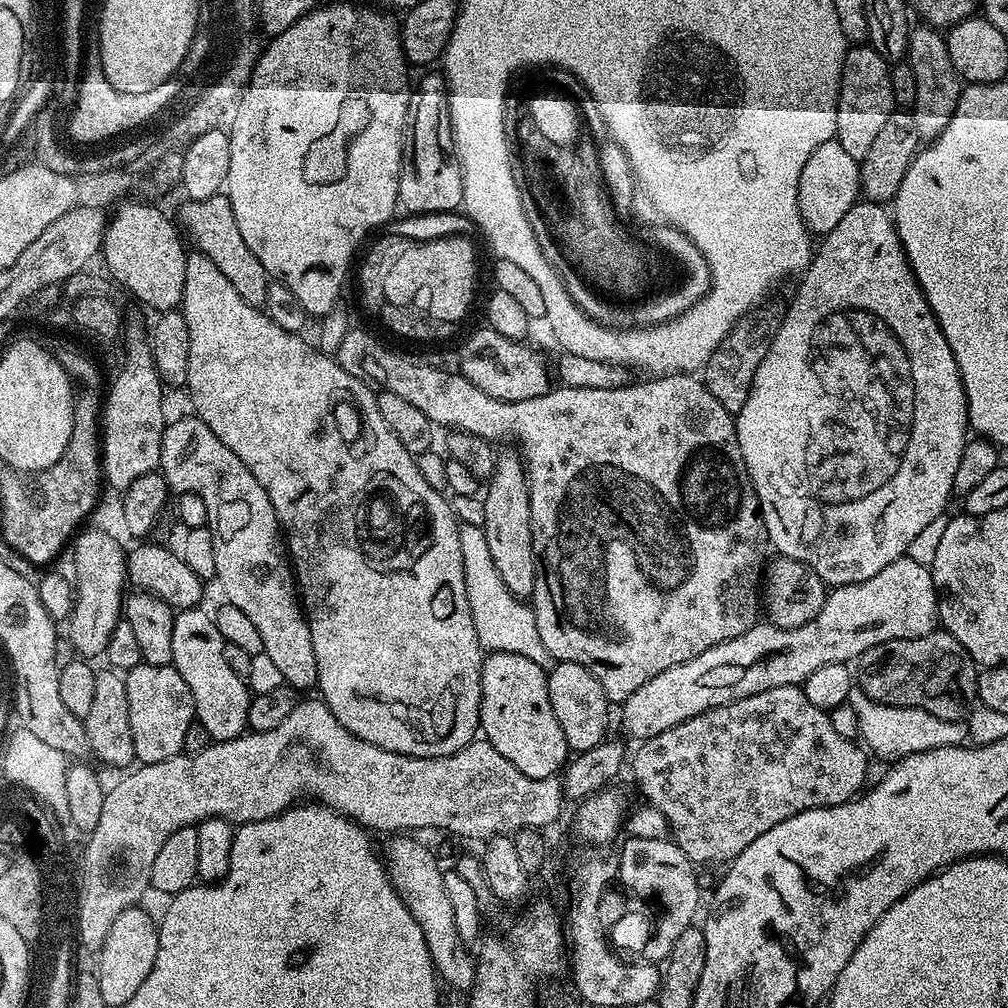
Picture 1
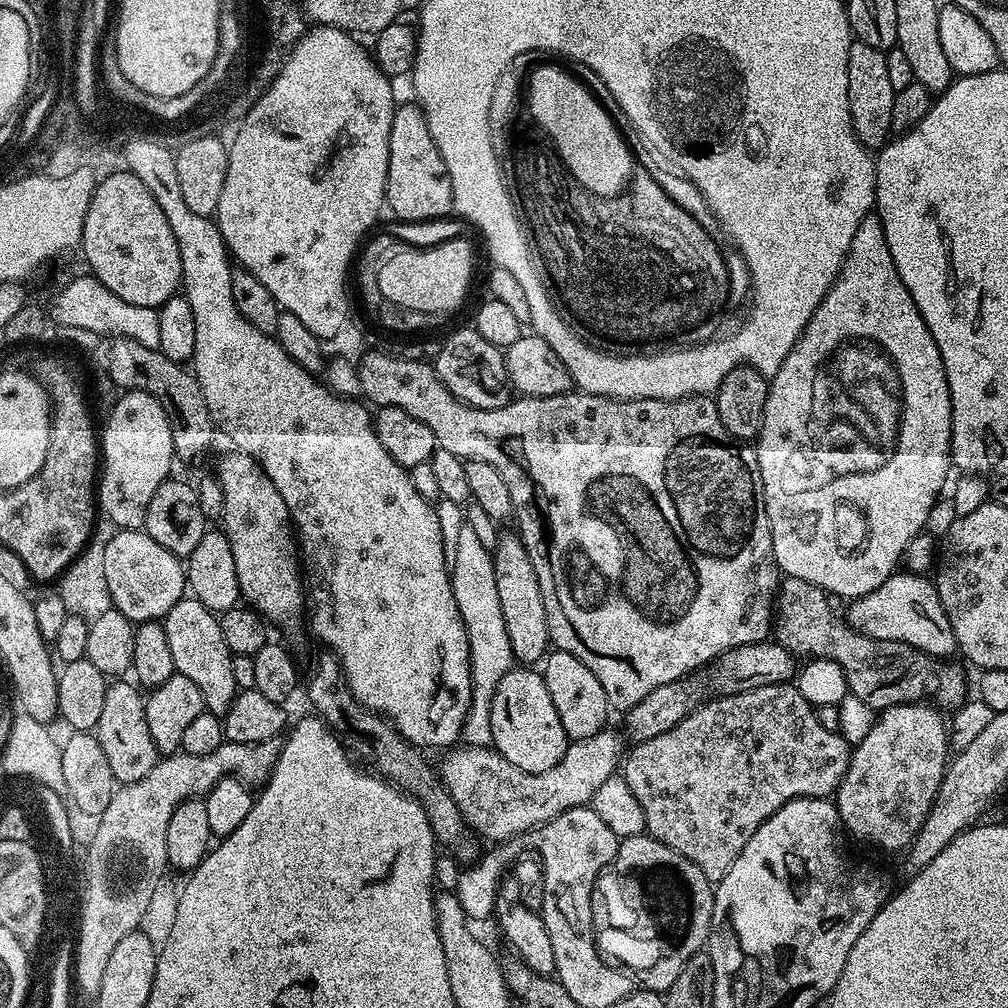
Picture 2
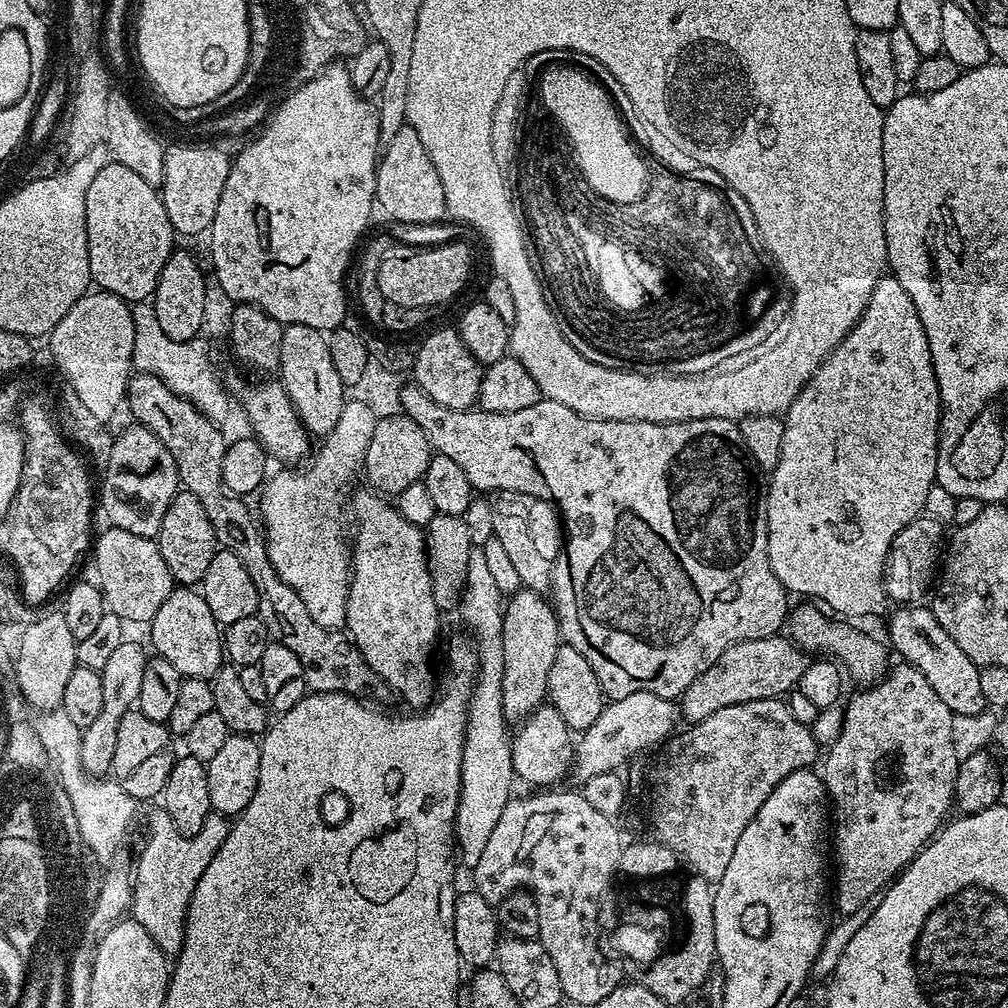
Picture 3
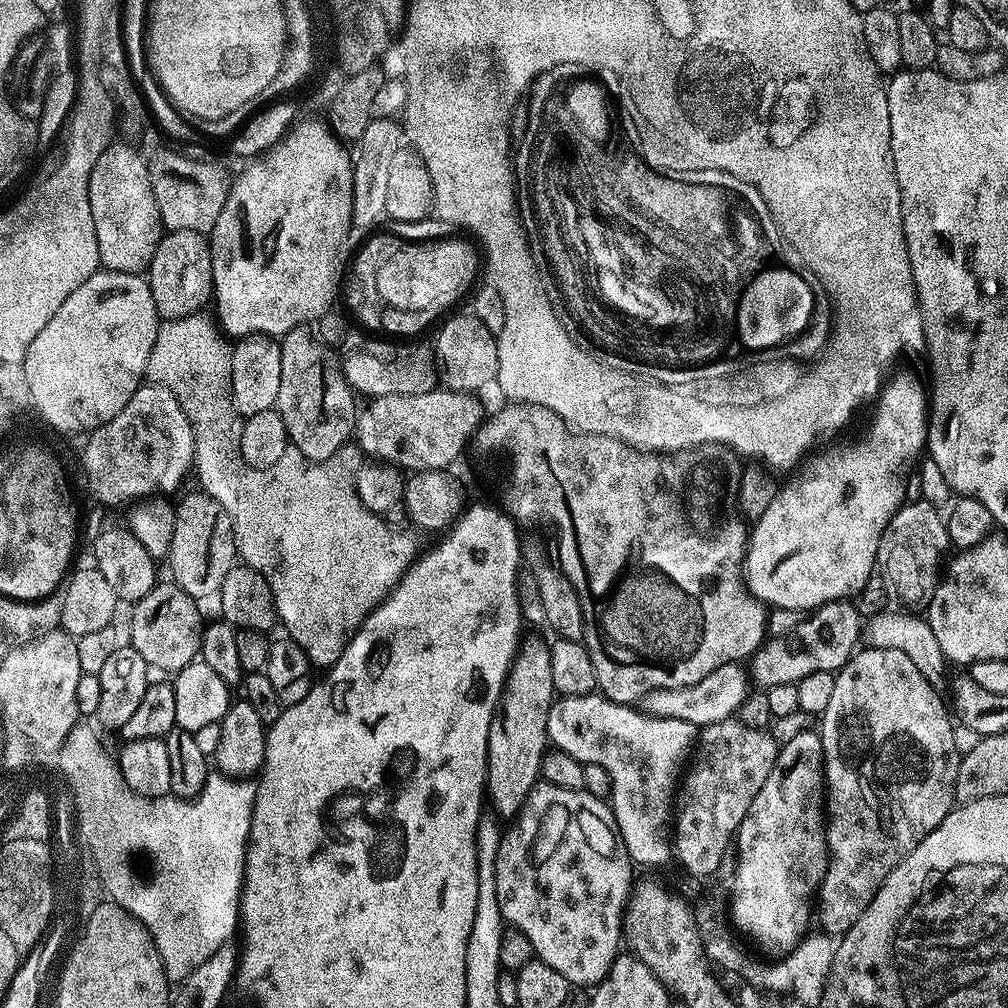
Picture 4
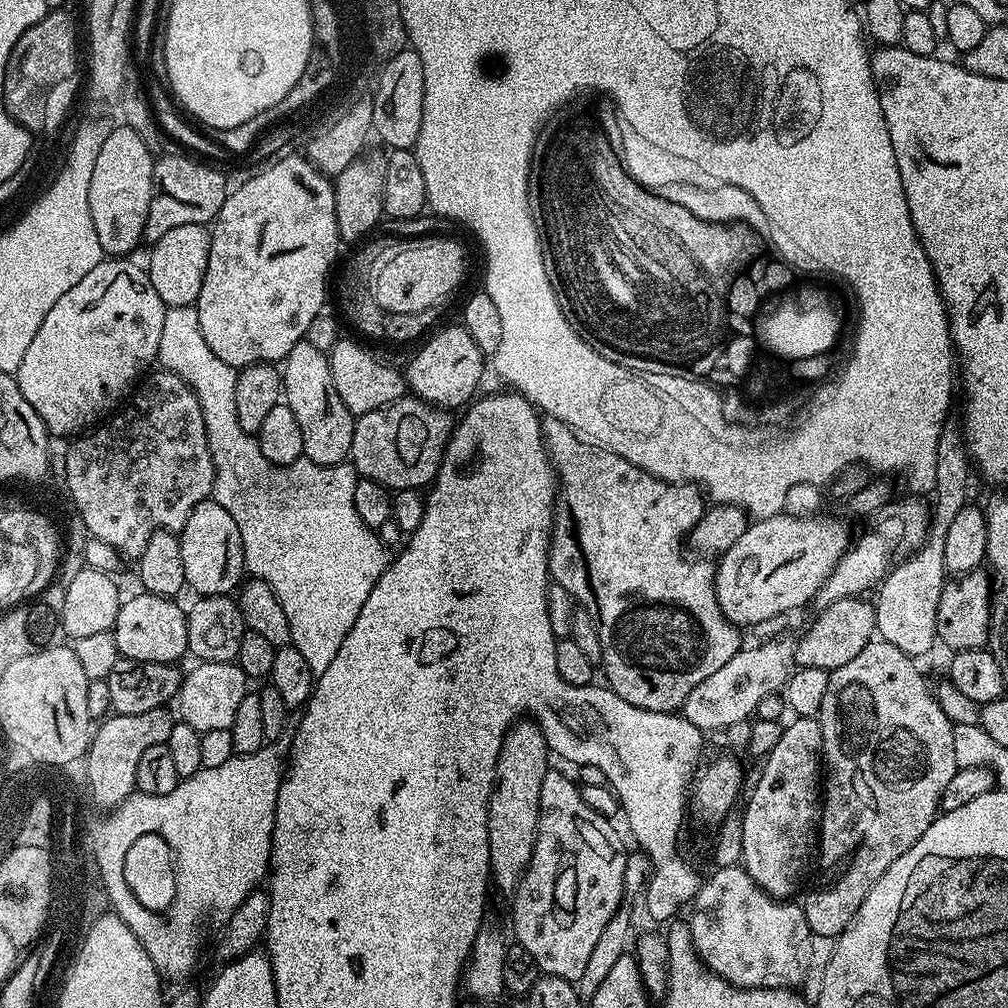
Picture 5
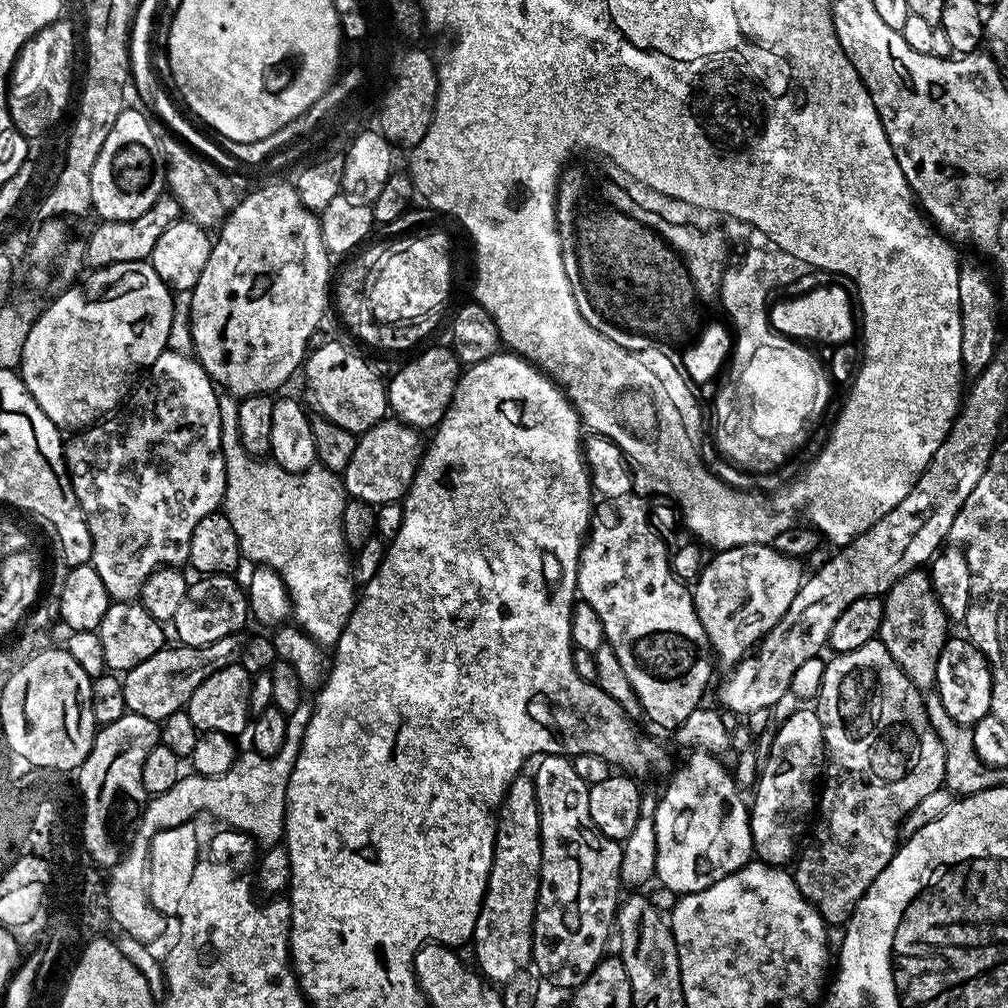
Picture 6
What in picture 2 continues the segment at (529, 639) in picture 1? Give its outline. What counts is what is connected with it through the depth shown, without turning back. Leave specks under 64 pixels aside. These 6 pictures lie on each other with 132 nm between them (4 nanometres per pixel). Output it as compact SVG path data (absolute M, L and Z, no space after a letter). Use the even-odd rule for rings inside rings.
M467 524L458 534L458 546L452 553L454 562L450 564L450 579L452 589L454 590L456 605L460 611L460 617L466 630L468 639L468 649L470 650L470 674L472 675L472 701L470 710L466 714L466 722L462 733L462 740L468 746L488 746L492 743L492 730L490 724L490 706L494 698L494 690L498 690L498 682L514 666L514 657L510 638L506 634L506 622L502 622L502 606L498 602L498 588L494 580L494 566L492 562L491 549L486 548L475 536L474 530L471 530Z

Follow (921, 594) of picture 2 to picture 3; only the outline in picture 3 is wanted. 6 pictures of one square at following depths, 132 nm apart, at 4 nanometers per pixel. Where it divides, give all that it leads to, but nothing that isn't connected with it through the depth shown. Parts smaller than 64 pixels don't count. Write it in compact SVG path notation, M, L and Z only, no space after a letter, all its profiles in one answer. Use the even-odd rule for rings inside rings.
M896 606L888 620L888 636L891 647L905 656L907 663L916 668L934 686L934 694L946 702L953 716L977 716L985 711L982 685L978 682L980 668L959 648L958 642L942 630L938 618L934 618L928 606Z

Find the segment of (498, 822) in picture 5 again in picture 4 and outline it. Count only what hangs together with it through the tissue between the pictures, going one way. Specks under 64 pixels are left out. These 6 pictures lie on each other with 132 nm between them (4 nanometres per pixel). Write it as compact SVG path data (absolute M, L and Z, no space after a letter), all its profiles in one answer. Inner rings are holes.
M532 636L521 639L516 656L508 668L500 703L490 718L488 735L488 778L486 794L492 802L495 815L515 817L524 799L531 794L542 776L542 763L549 747L548 712L557 695L554 677L550 675L550 644L546 639Z

